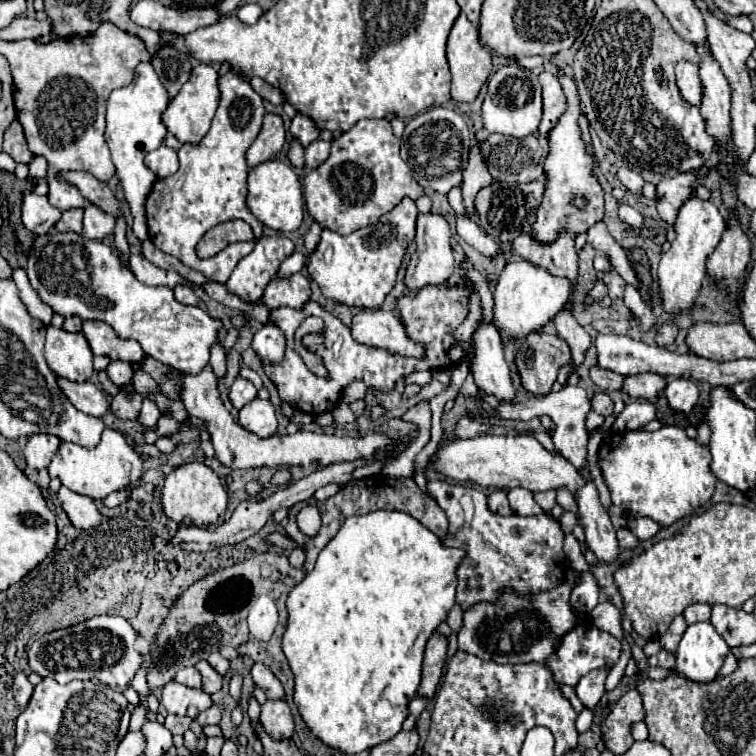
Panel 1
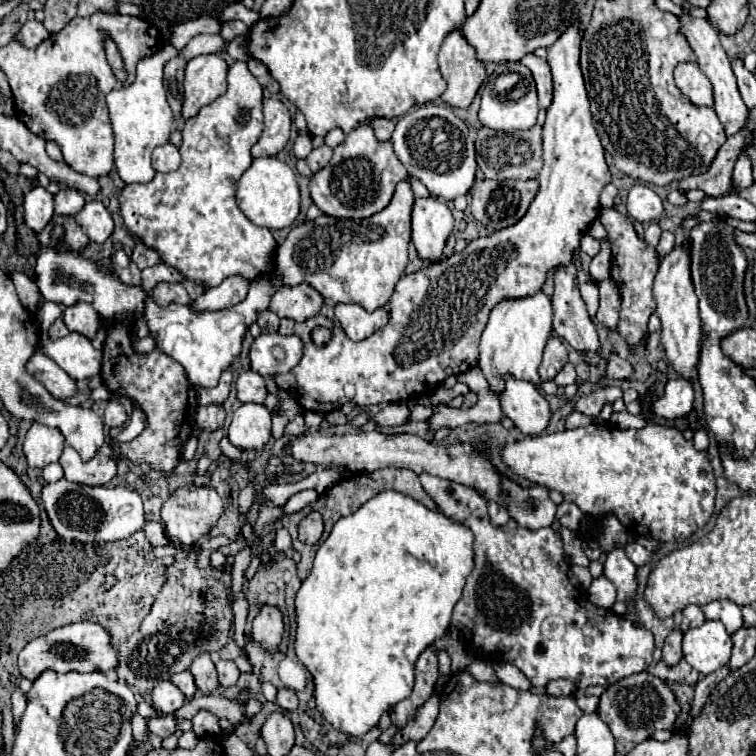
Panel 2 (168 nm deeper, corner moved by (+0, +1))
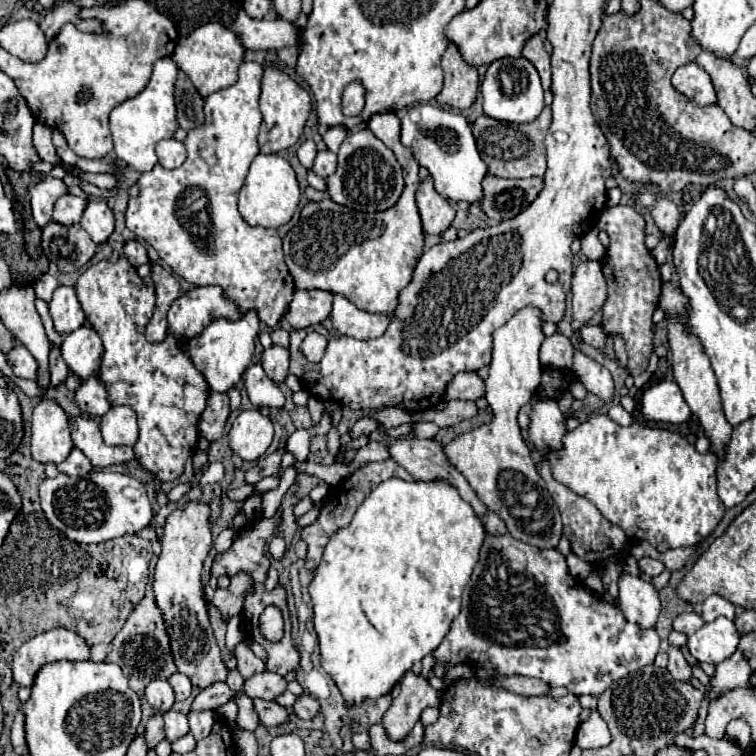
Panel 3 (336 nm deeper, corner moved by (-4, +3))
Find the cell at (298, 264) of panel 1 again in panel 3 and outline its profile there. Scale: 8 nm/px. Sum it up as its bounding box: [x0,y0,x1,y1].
[184,310,260,392]

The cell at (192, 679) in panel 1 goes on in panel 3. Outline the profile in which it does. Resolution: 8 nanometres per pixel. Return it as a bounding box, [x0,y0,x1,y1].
[168,672,192,702]

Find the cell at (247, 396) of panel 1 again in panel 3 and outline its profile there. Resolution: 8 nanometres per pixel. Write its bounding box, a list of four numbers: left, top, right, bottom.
[244,364,284,408]

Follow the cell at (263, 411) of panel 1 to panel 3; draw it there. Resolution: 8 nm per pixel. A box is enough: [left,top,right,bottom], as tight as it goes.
[228,410,274,462]

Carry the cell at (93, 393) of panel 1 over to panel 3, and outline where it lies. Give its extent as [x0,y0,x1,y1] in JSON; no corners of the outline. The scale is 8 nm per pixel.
[6,346,38,380]

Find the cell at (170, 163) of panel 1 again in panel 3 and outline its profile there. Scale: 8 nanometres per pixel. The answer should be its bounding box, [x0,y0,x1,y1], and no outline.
[156,138,186,168]

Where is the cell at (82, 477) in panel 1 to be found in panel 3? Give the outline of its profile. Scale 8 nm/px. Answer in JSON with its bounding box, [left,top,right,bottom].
[58,448,94,476]

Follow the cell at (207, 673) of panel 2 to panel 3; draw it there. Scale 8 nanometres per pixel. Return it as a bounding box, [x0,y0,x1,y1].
[154,502,228,688]

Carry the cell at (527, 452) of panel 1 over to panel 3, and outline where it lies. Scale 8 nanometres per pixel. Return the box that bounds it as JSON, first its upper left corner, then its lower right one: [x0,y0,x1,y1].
[548,414,724,552]

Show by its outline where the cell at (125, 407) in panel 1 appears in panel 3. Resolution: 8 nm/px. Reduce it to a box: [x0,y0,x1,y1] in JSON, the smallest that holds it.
[100,406,138,446]

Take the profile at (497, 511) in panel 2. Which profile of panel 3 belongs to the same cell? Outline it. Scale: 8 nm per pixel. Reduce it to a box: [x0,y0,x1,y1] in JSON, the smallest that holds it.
[484,512,506,534]

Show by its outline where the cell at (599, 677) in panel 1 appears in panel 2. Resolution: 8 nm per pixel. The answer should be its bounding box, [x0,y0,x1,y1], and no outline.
[544,680,576,696]

